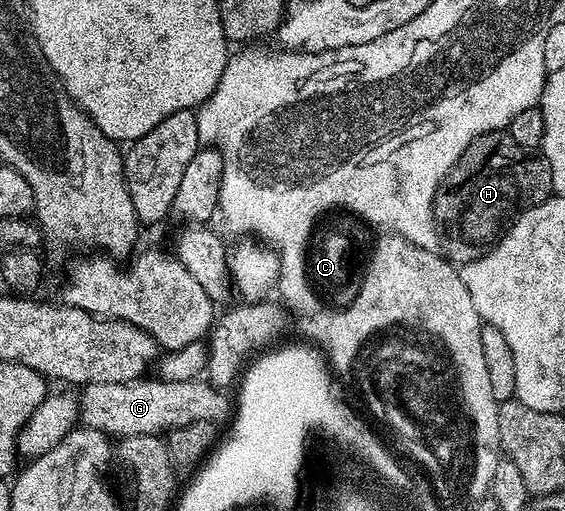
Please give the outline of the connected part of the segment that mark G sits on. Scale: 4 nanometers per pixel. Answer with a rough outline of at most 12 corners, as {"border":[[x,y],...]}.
{"border":[[209,381],[86,383],[79,419],[105,435],[225,425]]}

